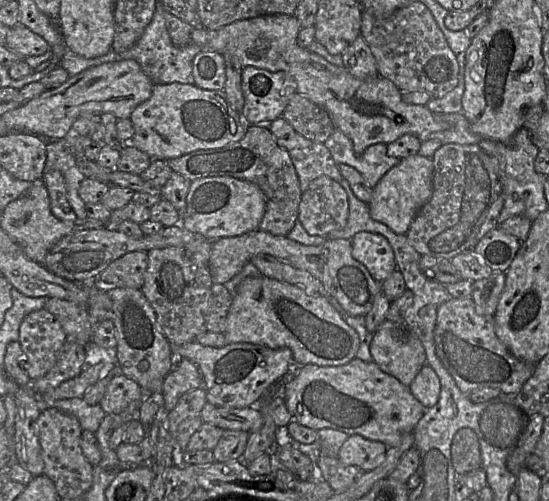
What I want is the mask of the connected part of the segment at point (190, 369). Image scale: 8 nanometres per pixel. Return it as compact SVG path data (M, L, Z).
M175 357L175 365L162 386L165 408L171 411L181 395L200 387L203 387L203 377L198 367L186 358Z

